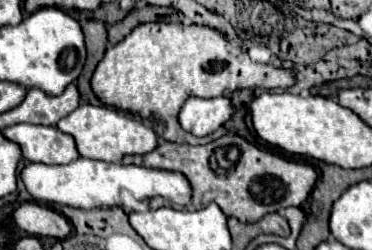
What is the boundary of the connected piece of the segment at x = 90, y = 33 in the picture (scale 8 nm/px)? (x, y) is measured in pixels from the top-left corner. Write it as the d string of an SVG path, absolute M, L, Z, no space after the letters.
M86 20L82 22L82 32L84 32L84 40L86 40L86 48L88 48L88 56L86 56L86 64L84 64L84 70L78 78L78 88L80 88L80 94L86 102L90 104L100 104L94 96L92 96L92 90L90 90L90 78L92 78L92 72L96 68L96 64L102 60L104 56L104 50L106 50L106 26L98 20Z

